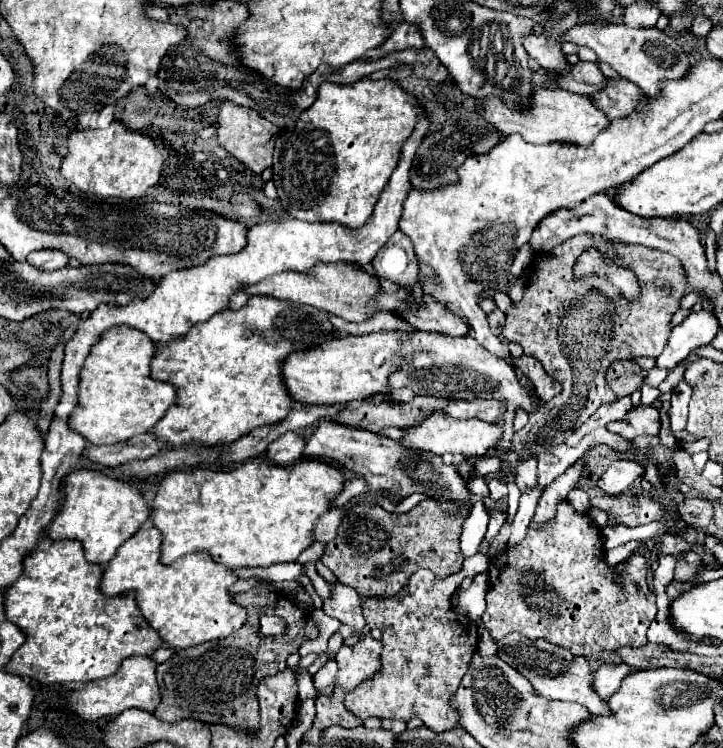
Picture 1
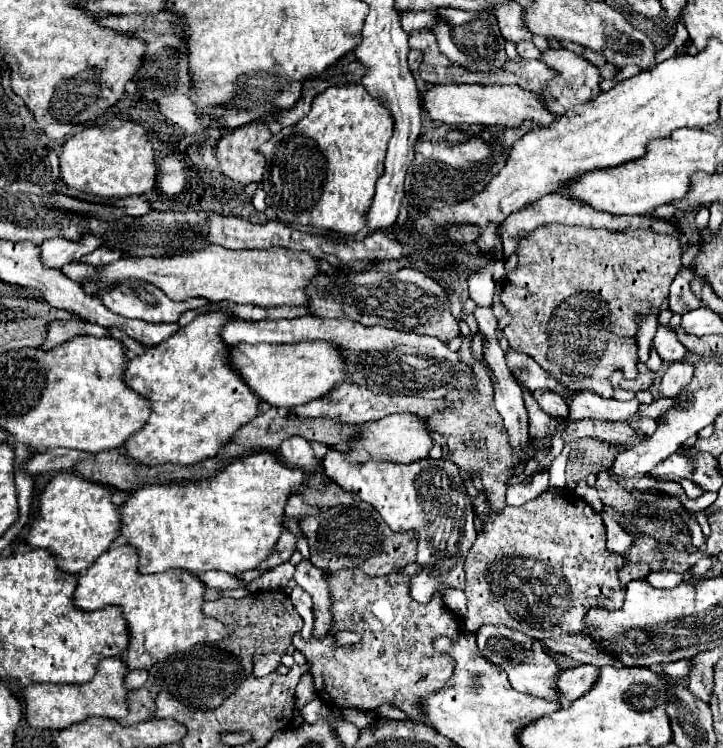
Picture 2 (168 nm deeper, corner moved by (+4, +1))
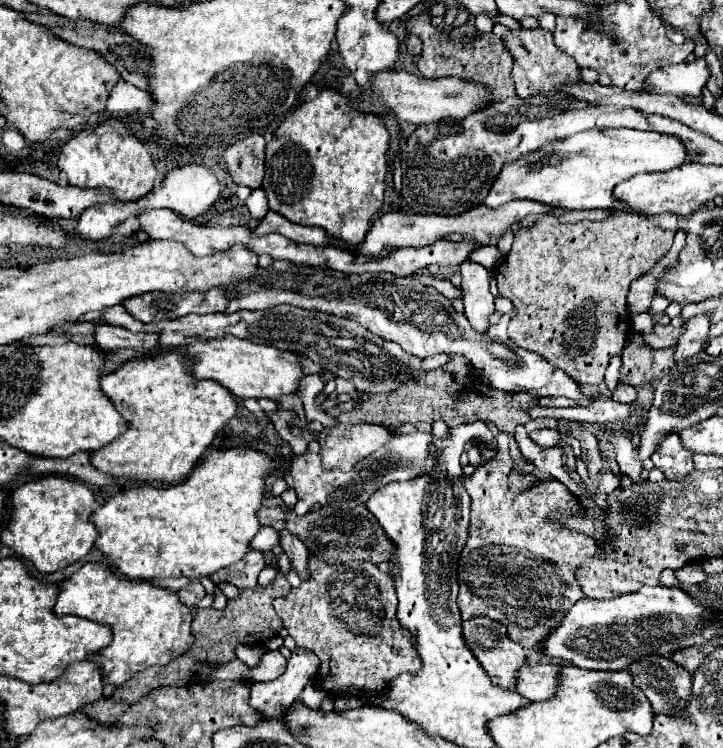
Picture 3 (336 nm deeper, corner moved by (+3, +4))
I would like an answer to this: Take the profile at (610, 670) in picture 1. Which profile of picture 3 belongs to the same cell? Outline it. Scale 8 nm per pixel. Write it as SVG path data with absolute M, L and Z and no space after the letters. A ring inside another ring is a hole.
M524 666L516 674L516 692L528 700L540 702L550 698L556 692L556 678L560 666Z

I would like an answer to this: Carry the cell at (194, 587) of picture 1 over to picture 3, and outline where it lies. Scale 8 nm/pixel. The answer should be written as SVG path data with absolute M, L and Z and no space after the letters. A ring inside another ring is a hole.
M96 562L84 564L60 584L60 592L52 610L56 616L74 614L98 624L108 624L112 628L112 642L96 652L94 660L100 664L104 684L114 684L116 688L140 670L156 664L166 666L174 658L182 656L194 642L190 632L190 608L180 604L176 592L154 588L146 582L120 580Z

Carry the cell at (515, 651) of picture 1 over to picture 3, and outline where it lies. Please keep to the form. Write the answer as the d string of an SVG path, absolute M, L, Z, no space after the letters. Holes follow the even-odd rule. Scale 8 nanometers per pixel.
M476 616L472 620L466 620L462 624L462 630L464 630L466 646L472 650L472 654L476 656L476 660L480 662L480 666L484 668L484 672L488 674L492 684L496 684L500 688L514 688L516 670L526 664L524 648L518 642L512 642L508 638L506 628L502 624L486 618L486 616Z

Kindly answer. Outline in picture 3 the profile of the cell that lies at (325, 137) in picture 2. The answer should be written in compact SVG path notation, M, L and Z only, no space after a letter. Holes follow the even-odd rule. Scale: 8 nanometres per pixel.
M322 90L314 100L298 104L274 130L266 146L266 176L262 188L268 194L270 208L294 224L322 228L328 236L358 246L384 200L388 140L390 134L378 116L352 110L348 100L336 90Z

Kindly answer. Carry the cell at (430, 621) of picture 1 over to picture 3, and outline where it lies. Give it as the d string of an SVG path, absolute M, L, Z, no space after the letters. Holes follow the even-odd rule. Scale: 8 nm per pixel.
M314 554L308 556L308 574L310 578L302 582L298 588L292 588L286 596L276 598L272 602L276 614L282 618L284 628L294 638L296 646L312 650L320 658L320 668L316 674L316 686L338 696L350 688L356 690L380 690L392 678L402 672L420 670L420 658L412 646L412 636L408 630L400 630L396 622L396 590L392 586L392 576L388 572L380 572L380 568L372 562L342 562L342 564L326 564L318 560Z

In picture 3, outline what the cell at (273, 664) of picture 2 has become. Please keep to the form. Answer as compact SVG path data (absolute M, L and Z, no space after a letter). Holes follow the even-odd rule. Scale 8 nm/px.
M236 646L234 648L234 654L238 660L242 660L246 666L254 668L260 660L260 656L264 654L264 650L260 646Z

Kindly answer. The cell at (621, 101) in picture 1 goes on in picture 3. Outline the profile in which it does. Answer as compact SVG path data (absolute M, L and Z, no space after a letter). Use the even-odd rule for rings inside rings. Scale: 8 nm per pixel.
M496 14L492 18L492 22L494 24L502 24L506 28L510 28L510 30L516 30L512 34L502 36L502 42L508 48L508 52L512 54L512 60L514 60L512 80L514 80L516 94L520 98L530 98L530 96L536 96L536 94L554 94L556 92L556 86L560 86L560 84L580 82L580 76L578 76L580 68L578 68L578 64L568 54L564 54L564 52L560 52L556 48L554 38L552 38L552 34L548 30L544 30L542 26L538 26L534 30L520 28L518 20L508 18L504 14Z

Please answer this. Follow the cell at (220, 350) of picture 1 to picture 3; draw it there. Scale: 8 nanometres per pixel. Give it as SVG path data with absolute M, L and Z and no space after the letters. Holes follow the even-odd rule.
M166 352L160 358L148 356L138 358L136 362L128 362L128 366L122 366L120 370L116 370L116 374L102 376L100 390L112 400L118 414L128 422L128 430L122 436L118 436L104 448L98 448L90 456L90 464L112 478L176 484L190 474L192 466L210 446L216 432L222 430L226 420L236 416L236 398L232 398L232 394L228 394L228 390L224 390L218 382L194 380L188 372L188 362L176 352Z

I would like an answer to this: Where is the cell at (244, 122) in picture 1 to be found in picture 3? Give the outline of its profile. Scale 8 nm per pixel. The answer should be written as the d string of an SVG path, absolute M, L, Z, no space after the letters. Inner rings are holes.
M254 132L244 140L232 144L224 152L228 172L236 184L248 188L260 188L264 178L264 146L266 140L262 134Z

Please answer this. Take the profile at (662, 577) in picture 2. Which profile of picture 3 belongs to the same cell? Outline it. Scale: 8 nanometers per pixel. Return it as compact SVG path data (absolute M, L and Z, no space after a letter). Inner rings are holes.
M687 565L675 571L674 575L683 585L699 585L707 581L707 574L699 565Z

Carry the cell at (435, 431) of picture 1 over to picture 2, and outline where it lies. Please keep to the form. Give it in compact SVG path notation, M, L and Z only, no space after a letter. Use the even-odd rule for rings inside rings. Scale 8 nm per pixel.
M411 413L383 417L381 421L369 423L367 429L363 429L363 433L359 435L359 441L351 445L351 451L347 453L347 457L351 457L351 461L367 461L367 457L375 457L375 459L411 463L411 461L429 457L429 451L433 449L431 435L433 433L427 429L427 421L423 417L417 417Z

